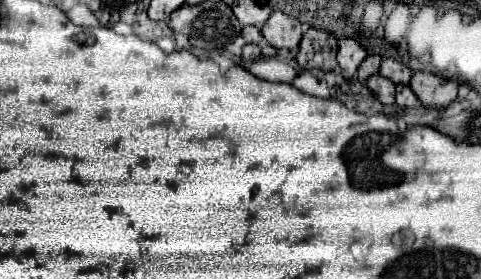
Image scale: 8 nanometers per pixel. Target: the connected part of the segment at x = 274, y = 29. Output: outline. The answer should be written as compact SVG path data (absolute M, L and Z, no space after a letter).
M274 12L262 26L262 36L276 50L288 48L290 52L296 52L302 40L302 24L296 18L290 18L282 12Z

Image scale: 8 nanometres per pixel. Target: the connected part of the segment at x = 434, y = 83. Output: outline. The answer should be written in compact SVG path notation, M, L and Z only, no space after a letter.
M416 72L410 80L410 88L426 108L446 108L458 94L458 84L454 80L444 80L428 72Z

